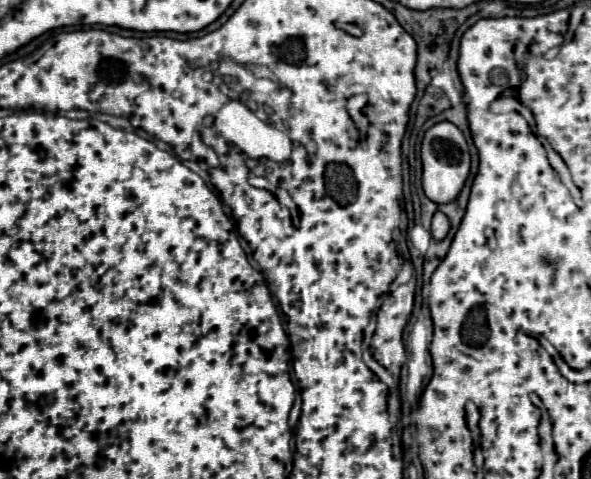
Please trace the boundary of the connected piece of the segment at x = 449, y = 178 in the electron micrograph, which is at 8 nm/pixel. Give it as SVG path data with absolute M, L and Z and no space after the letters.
M440 121L440 123L432 125L424 133L420 157L422 157L422 167L424 167L422 187L424 187L426 197L438 205L454 201L470 173L470 153L468 153L468 143L466 143L462 131L450 121Z

